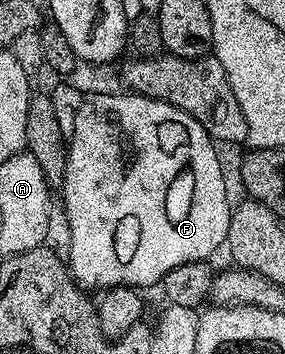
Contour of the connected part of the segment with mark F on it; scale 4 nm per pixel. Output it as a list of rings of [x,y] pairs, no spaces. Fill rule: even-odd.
[[[60,85],[56,89],[56,93],[51,94],[52,102],[54,103],[54,111],[58,111],[58,127],[62,127],[62,135],[64,136],[64,144],[68,147],[68,154],[66,155],[66,171],[64,172],[64,184],[62,192],[64,192],[64,217],[68,220],[68,253],[66,252],[66,264],[68,270],[72,272],[72,277],[75,279],[77,285],[85,291],[103,291],[106,289],[113,289],[115,285],[130,285],[133,287],[145,287],[144,285],[159,286],[166,274],[174,271],[174,267],[182,267],[182,263],[194,263],[195,261],[208,261],[211,258],[211,253],[216,248],[223,246],[228,239],[228,228],[230,227],[230,219],[232,218],[232,210],[234,208],[233,202],[228,202],[228,181],[224,178],[224,165],[220,162],[220,157],[216,154],[217,146],[214,144],[211,137],[204,132],[202,123],[198,123],[186,111],[182,111],[178,107],[174,107],[165,101],[159,101],[153,97],[143,97],[140,93],[133,93],[131,91],[123,91],[124,93],[87,93],[84,89],[75,89],[72,85]],[[188,169],[188,173],[192,176],[192,190],[189,193],[181,195],[177,201],[168,201],[168,196],[172,193],[172,184],[176,181],[176,176],[179,173],[184,173]]]

